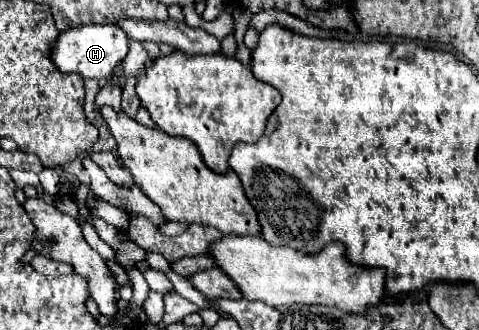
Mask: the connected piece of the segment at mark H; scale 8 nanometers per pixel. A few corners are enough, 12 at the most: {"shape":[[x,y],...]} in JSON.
{"shape":[[114,24],[60,32],[60,72],[108,80],[128,38]]}

